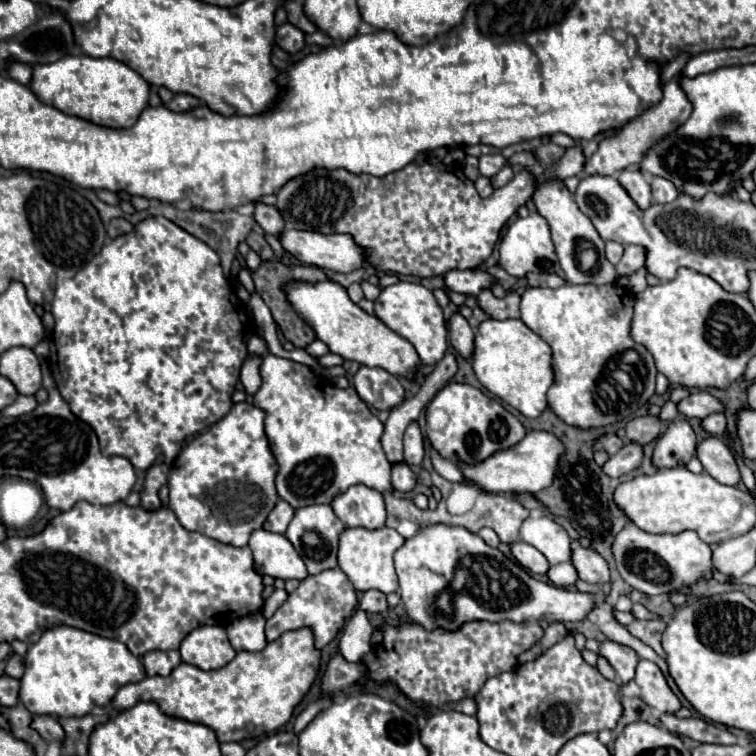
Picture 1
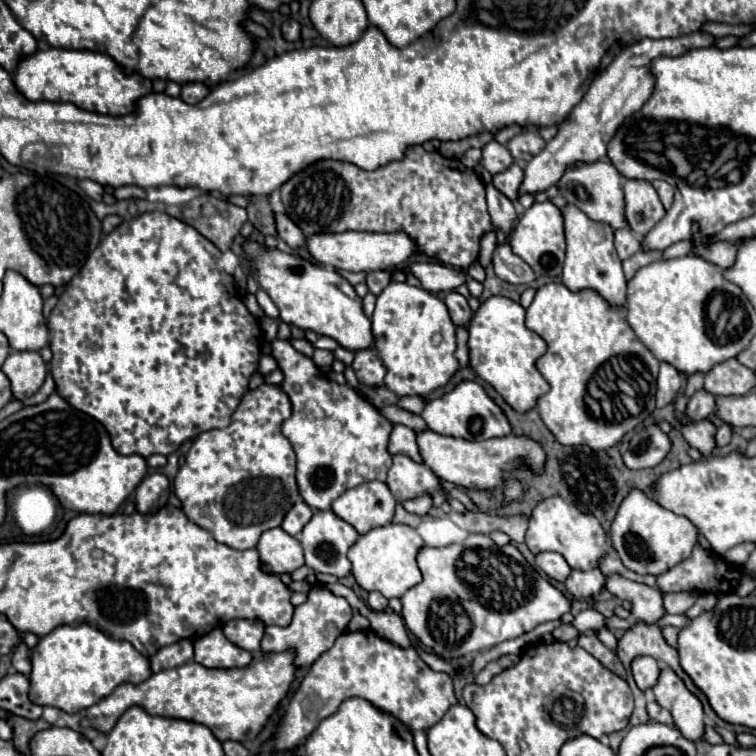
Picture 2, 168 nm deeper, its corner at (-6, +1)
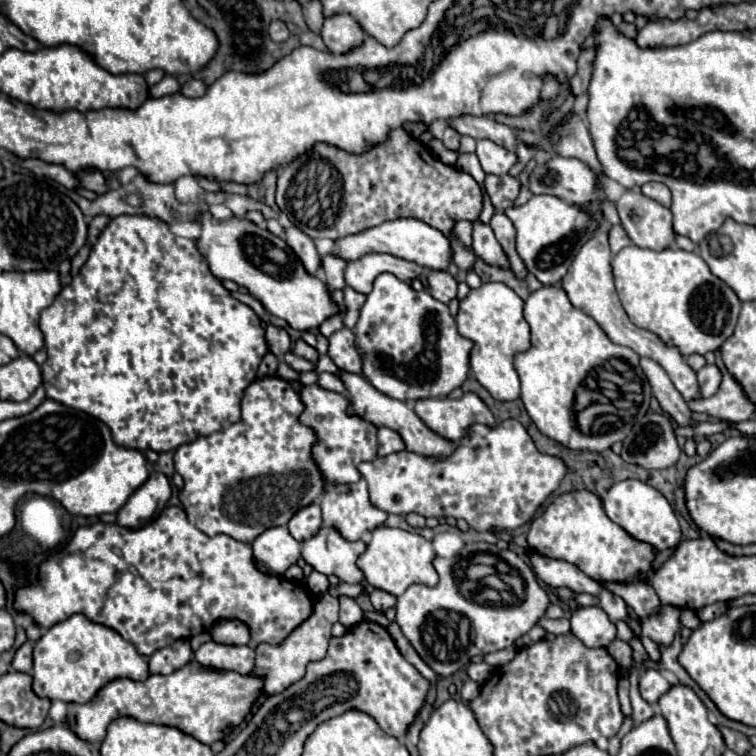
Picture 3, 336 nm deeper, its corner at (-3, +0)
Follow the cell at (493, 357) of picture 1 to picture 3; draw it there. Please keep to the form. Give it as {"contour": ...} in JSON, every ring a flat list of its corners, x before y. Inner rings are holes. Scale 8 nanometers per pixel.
{"contour":[[488,282,476,290,470,290,458,306,458,332,474,340,474,352,470,356,472,372,496,400,516,400,520,396,520,380,512,358,530,346,530,326,524,320,522,310,524,300,512,288,500,282]]}

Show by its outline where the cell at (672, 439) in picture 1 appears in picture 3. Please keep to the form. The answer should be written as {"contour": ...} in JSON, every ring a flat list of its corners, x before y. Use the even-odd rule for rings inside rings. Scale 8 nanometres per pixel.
{"contour":[[706,364,704,368,698,370,698,382,702,384,702,396,710,398,718,392,720,382,722,382,722,372,716,364]]}

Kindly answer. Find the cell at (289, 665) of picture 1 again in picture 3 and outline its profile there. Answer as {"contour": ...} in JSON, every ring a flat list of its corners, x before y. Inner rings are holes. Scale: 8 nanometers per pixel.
{"contour":[[192,660,170,676,152,674,144,682,134,682,128,678,112,680,100,688,90,702,68,704,66,722,68,728,86,742,102,742,106,736,106,726,112,720,130,716,140,722,174,726,204,744,212,744,216,740,226,740,228,734,224,730,228,726,238,726,250,714,260,690,262,680,254,674,242,676,230,670,214,670]]}

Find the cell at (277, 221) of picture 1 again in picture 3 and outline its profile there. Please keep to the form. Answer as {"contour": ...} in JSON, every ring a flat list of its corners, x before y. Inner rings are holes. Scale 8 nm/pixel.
{"contour":[[292,226,286,230,286,242,290,244,290,248,298,254,298,258,302,260,304,268,308,274,316,274,318,266,320,266,320,256,318,256,318,250,312,242,310,236,306,236,300,228]]}

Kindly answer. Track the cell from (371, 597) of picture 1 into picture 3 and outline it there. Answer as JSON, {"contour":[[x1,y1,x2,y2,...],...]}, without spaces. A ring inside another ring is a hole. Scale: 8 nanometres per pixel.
{"contour":[[374,590,370,594,370,602,372,602,376,612,386,612,388,608,392,608,396,604,396,596,392,596,392,594,384,592,384,590]]}

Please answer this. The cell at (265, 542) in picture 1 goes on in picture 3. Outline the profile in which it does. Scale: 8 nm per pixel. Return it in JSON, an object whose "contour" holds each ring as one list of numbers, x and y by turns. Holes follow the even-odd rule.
{"contour":[[278,526,268,528,260,536,256,536,252,540,252,552,254,552,254,560,260,562,262,566,266,566,266,572,276,574,276,576,282,576,300,558,300,544,290,536,290,532,288,532,286,526]]}

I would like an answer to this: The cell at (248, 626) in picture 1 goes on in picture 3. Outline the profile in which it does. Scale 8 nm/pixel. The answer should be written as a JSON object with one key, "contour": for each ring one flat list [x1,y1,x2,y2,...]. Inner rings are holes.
{"contour":[[218,620,210,628,210,636,220,644,248,644,250,632,240,620]]}

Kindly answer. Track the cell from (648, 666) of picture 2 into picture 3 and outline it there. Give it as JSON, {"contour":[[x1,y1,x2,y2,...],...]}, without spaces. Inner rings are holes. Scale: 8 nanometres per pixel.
{"contour":[[648,668,646,674,640,678,640,694,648,704,656,704,658,698,668,690,670,690,670,684,654,668]]}

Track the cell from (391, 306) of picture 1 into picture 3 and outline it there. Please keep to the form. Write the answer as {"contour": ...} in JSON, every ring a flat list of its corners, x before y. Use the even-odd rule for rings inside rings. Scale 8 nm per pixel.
{"contour":[[382,274,376,278,372,292,360,308,356,322,356,348,362,358,364,378,378,392,402,402,414,402,420,398,448,396,454,388,462,386,470,370,470,352,474,342,458,334,456,320,450,316,446,304,434,300,428,292,416,292,408,282,402,282,396,276]]}

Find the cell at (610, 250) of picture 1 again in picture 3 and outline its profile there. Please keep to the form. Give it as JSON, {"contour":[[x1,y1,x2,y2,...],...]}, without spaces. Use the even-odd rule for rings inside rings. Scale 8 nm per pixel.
{"contour":[[620,224,610,226,610,230,608,230,608,240,610,240,610,250,612,250,612,252,620,252,622,248,626,248,626,246,632,244,632,240,626,236,626,232,624,232,624,228,622,228]]}

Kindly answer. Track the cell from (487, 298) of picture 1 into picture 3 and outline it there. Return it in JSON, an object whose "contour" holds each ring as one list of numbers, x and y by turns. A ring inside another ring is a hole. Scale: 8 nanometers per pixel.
{"contour":[[460,220,460,222,456,222,454,232,458,234,458,238,460,238,466,246,472,244,472,224,470,224,468,220]]}

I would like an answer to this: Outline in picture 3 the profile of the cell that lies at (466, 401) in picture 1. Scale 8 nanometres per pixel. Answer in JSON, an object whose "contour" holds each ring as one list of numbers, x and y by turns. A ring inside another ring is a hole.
{"contour":[[472,392,464,394,460,400,452,398,418,400,414,404,414,412,432,432,450,442,462,440,462,432,466,432,466,428,470,428,470,424,474,422,494,424,494,416,486,408,486,404]]}

